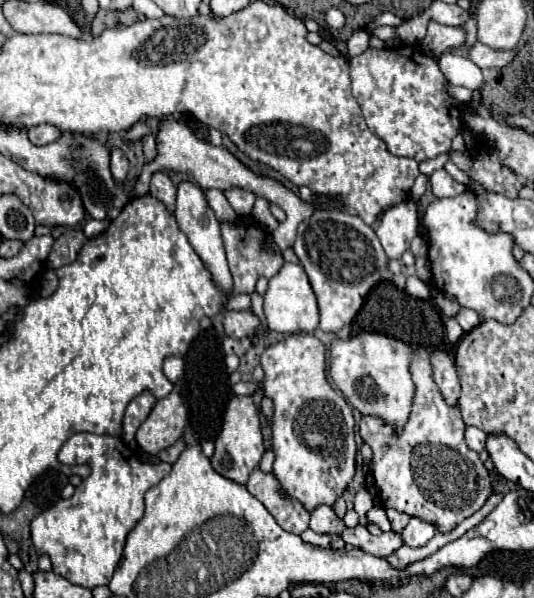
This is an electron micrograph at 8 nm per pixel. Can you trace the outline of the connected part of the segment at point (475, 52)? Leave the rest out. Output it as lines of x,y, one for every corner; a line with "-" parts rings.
476,42
472,48
470,48
470,54
468,58
478,64
480,68
494,68
494,70
502,70
506,64
512,62
512,58
516,56
516,50
510,50
510,52
496,52
496,50
490,50
488,46

